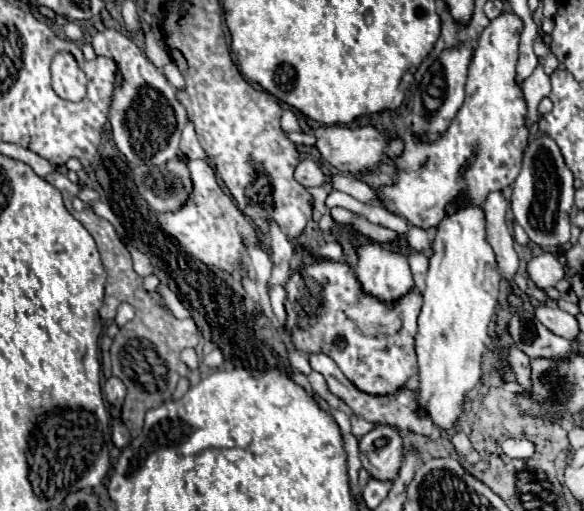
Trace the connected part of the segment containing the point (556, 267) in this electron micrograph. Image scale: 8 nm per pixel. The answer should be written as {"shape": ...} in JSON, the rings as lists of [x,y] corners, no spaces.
{"shape":[[[546,251],[528,263],[528,275],[538,287],[554,287],[564,277],[564,267],[554,253]]]}

